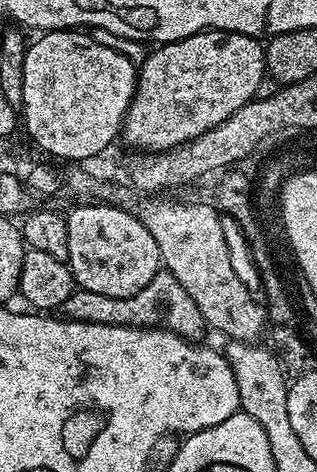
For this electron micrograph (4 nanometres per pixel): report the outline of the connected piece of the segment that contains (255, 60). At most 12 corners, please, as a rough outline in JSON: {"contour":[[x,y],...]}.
{"contour":[[225,29],[145,56],[122,141],[178,147],[230,119],[266,76]]}

